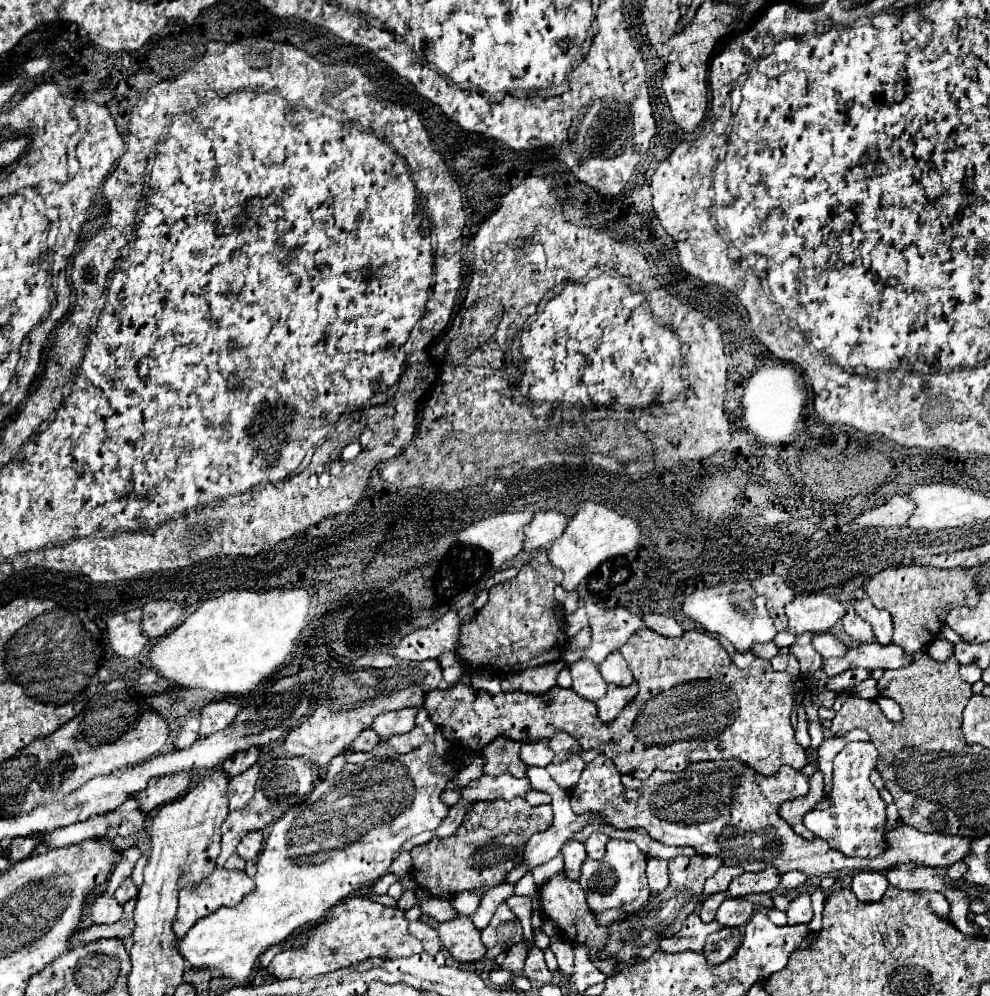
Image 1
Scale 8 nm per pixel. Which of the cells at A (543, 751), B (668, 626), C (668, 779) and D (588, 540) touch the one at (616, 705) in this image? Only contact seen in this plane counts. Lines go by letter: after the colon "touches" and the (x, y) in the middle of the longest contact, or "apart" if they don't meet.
A: apart
B: apart
C: apart
D: apart

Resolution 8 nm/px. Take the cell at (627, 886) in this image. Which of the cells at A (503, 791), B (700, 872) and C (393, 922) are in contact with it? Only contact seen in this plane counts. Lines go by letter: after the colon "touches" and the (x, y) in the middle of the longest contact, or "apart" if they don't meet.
A: apart
B: touches (642, 906)
C: apart

